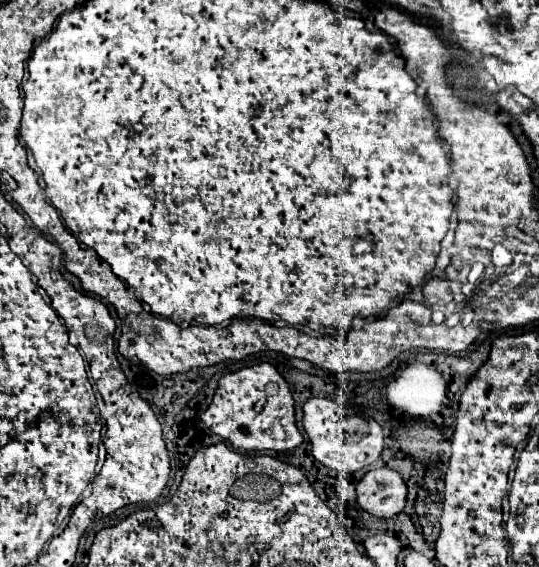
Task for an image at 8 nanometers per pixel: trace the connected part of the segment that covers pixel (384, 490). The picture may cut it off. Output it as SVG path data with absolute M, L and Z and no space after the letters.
M380 467L368 471L356 485L358 505L378 517L394 517L406 505L408 487L394 469Z

